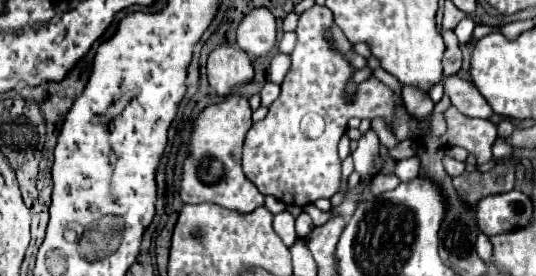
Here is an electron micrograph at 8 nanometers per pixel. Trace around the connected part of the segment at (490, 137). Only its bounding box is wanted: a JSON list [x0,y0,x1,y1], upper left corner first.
[440,106,512,164]

